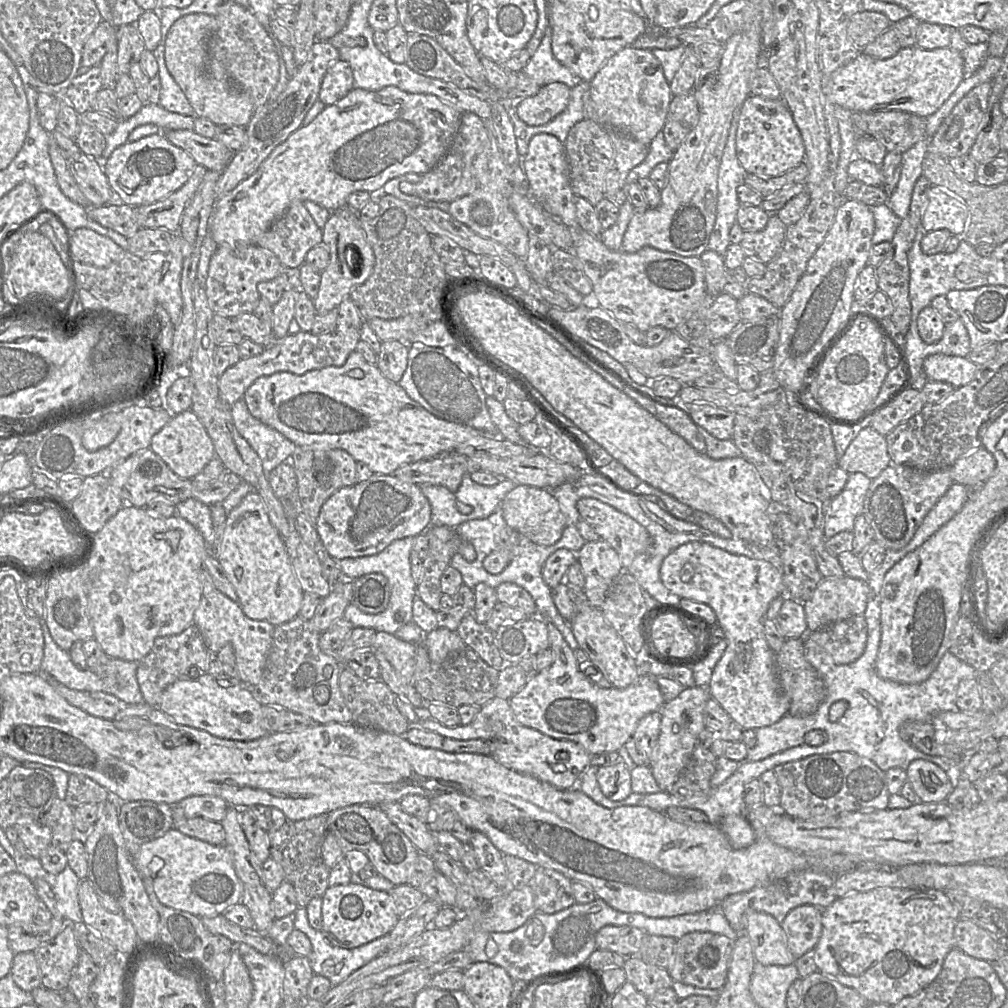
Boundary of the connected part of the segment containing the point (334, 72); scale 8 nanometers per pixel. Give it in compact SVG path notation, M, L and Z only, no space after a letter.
M338 61L325 74L318 100L326 106L336 103L354 88L353 73L348 63Z

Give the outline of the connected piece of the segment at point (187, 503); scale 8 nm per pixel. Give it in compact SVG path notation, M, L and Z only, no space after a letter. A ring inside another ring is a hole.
M190 498L175 505L175 508L176 515L188 521L200 532L208 548L216 551L217 558L217 538L210 506Z

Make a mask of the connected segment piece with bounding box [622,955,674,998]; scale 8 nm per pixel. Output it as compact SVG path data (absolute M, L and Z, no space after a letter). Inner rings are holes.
M638 955L627 957L622 968L626 982L633 984L647 998L660 990L671 988L674 983L667 969L648 964Z

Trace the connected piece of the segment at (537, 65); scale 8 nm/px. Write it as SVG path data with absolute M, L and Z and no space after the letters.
M548 25L536 51L530 57L524 68L517 76L524 76L536 82L538 86L549 83L564 83L570 88L579 84L582 79L563 66L551 51L551 27Z

